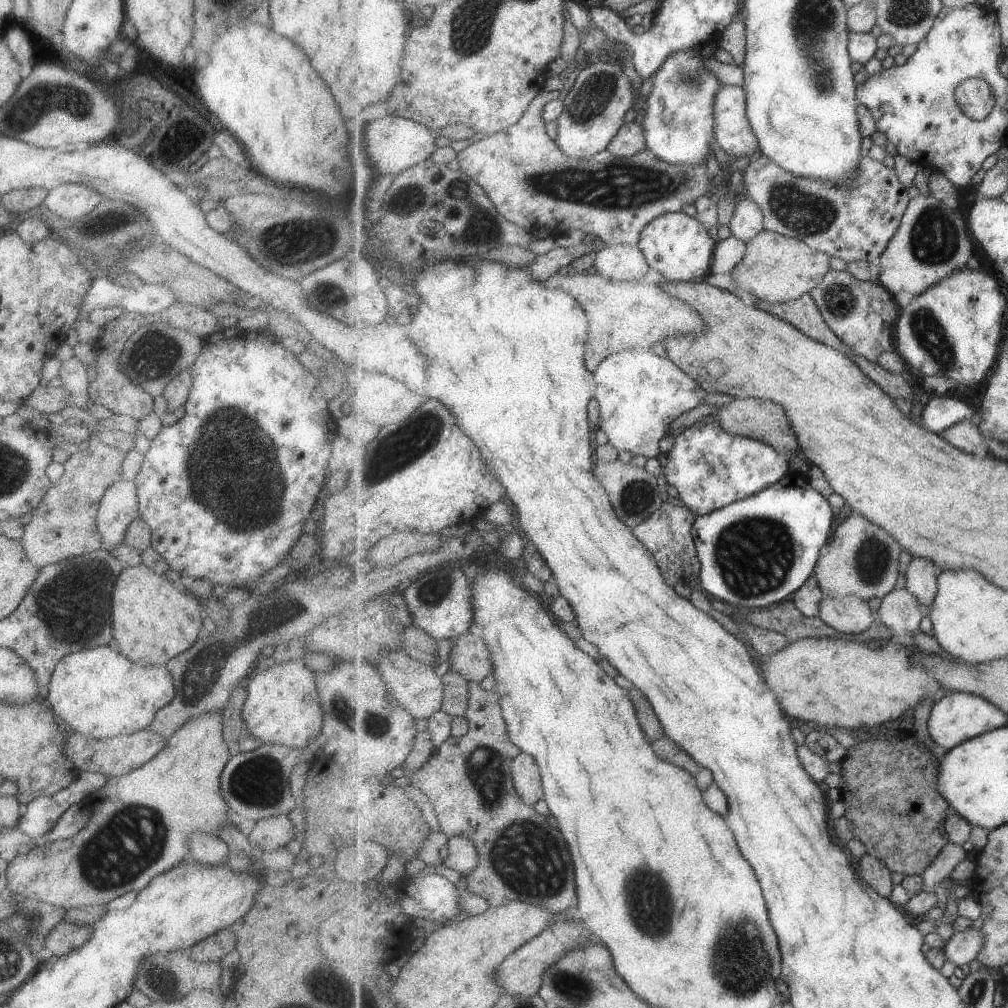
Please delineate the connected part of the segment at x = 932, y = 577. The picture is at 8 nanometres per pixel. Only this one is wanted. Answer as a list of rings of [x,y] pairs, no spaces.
[[[927,558],[911,560],[906,570],[906,587],[909,592],[915,594],[919,598],[919,602],[923,602],[923,606],[931,609],[931,604],[935,602],[935,598],[939,594],[939,570]]]

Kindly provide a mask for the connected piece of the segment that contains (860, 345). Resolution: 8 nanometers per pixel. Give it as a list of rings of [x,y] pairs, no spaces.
[[[831,269],[829,274],[825,276],[824,281],[819,286],[816,286],[811,292],[811,296],[815,299],[817,306],[821,309],[827,324],[835,334],[857,354],[863,356],[871,362],[877,364],[879,358],[885,352],[897,351],[895,326],[899,320],[901,310],[895,301],[894,294],[885,287],[881,282],[861,282],[857,280],[849,271],[837,271]]]

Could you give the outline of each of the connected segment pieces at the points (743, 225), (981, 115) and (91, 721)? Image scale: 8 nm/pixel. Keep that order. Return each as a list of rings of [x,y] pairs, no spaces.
[[[741,195],[729,228],[731,234],[748,243],[765,230],[765,214],[756,202]]]
[[[968,78],[961,82],[955,90],[955,98],[961,110],[975,121],[987,118],[997,104],[993,86],[982,78]]]
[[[99,646],[60,658],[43,701],[74,732],[100,739],[147,729],[155,712],[169,704],[173,697],[173,681],[165,665],[137,666],[109,646]]]

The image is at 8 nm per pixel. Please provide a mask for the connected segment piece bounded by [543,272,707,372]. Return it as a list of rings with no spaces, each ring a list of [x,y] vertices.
[[[559,273],[543,281],[543,288],[549,290],[564,290],[571,294],[583,306],[588,314],[589,338],[587,338],[587,370],[595,372],[601,362],[618,352],[642,348],[651,351],[654,344],[666,345],[671,336],[677,334],[705,334],[705,320],[677,296],[663,290],[658,283],[649,283],[643,278],[631,281],[616,281],[595,274],[567,274]]]

